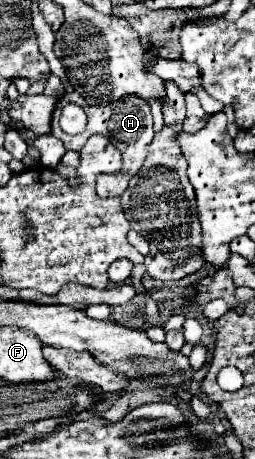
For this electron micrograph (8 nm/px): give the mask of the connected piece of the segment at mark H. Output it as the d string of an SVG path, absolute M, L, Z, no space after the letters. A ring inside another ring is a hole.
M65 93L59 103L57 103L57 109L53 113L53 135L57 139L61 139L65 143L67 149L71 151L79 151L87 139L93 135L93 133L105 133L109 139L113 139L115 147L125 153L125 161L127 163L133 163L133 169L125 167L123 171L127 173L127 179L133 177L137 173L137 169L141 167L141 163L145 161L145 155L147 155L147 145L153 141L153 117L151 117L151 107L141 101L139 97L125 97L125 99L119 99L119 101L113 101L109 105L101 105L101 107L91 107L91 105L85 105L83 99L77 95L77 93ZM67 103L79 103L85 111L87 111L87 117L89 117L89 123L87 123L87 131L85 133L79 133L79 135L67 135L59 129L59 115L61 115L61 105L67 105Z

